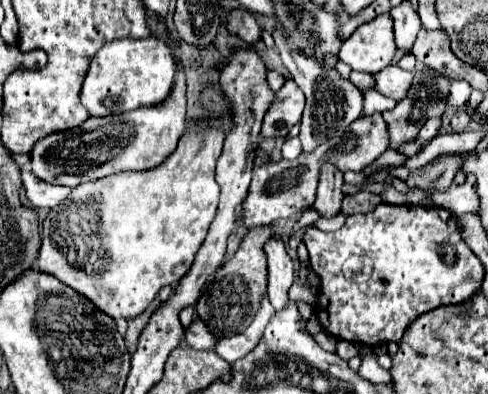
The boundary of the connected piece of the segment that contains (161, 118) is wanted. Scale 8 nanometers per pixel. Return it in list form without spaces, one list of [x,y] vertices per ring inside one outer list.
[[[177,59],[177,75],[175,75],[173,91],[167,95],[165,101],[161,101],[159,105],[153,105],[153,107],[141,107],[137,111],[127,111],[127,113],[121,113],[121,115],[89,117],[83,125],[79,125],[71,131],[65,131],[65,133],[61,131],[61,133],[47,135],[31,151],[31,169],[33,169],[33,173],[39,179],[47,181],[47,183],[75,187],[79,183],[95,181],[95,179],[101,179],[101,177],[107,177],[107,175],[113,175],[113,173],[119,173],[119,171],[143,171],[143,169],[157,167],[177,147],[177,141],[185,131],[185,125],[187,125],[185,89],[187,89],[185,67]]]

